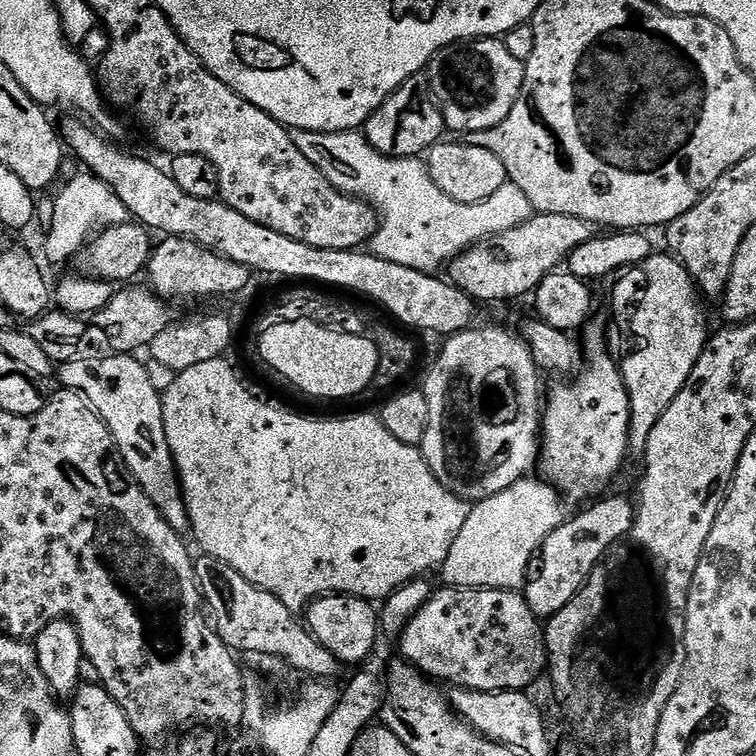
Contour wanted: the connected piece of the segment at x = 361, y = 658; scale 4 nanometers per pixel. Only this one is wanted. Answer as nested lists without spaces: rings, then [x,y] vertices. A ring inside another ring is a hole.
[[[333,594],[331,596],[317,596],[306,609],[306,627],[314,639],[341,665],[363,665],[364,661],[373,655],[376,648],[376,639],[381,639],[380,618],[373,601],[363,600],[357,596]],[[373,608],[373,609],[372,609]]]

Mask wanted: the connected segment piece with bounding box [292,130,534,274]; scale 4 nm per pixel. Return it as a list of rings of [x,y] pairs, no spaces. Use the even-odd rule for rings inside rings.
[[[363,131],[292,132],[292,141],[330,183],[347,196],[358,196],[372,205],[378,223],[370,239],[370,250],[386,262],[410,266],[419,272],[439,273],[452,259],[480,240],[510,230],[534,214],[531,202],[511,182],[504,184],[486,202],[454,202],[434,184],[423,159],[387,156],[370,146]]]

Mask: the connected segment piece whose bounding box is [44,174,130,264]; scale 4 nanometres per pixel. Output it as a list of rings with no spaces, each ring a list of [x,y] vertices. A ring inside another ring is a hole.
[[[91,174],[83,175],[74,177],[57,194],[56,205],[52,208],[52,225],[49,226],[48,237],[44,240],[44,252],[56,264],[70,259],[76,251],[79,253],[97,230],[106,229],[111,224],[127,224],[130,220],[128,210],[122,204],[122,198],[118,198],[114,190],[106,186],[106,182]]]

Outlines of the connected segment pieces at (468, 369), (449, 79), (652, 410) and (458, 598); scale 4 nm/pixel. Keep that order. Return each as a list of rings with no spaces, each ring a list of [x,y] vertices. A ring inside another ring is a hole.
[[[488,324],[485,328],[471,326],[463,332],[454,332],[443,341],[440,348],[440,357],[428,368],[428,377],[424,380],[422,391],[426,398],[426,406],[430,410],[430,422],[426,426],[426,434],[422,451],[424,460],[430,466],[430,470],[440,482],[442,482],[455,496],[463,496],[469,502],[479,502],[514,486],[519,480],[525,479],[528,472],[533,471],[534,463],[540,452],[540,441],[542,439],[542,388],[540,392],[541,369],[536,363],[532,348],[523,340],[523,337],[515,331],[503,328],[500,324]]]
[[[481,38],[452,44],[436,53],[428,63],[426,79],[429,89],[444,114],[444,126],[449,133],[485,132],[502,122],[514,102],[524,81],[525,61],[514,58],[506,50],[503,39]]]
[[[665,252],[662,256],[651,254],[639,264],[629,267],[620,277],[622,277],[621,280],[612,288],[612,316],[616,319],[616,332],[620,335],[621,346],[624,347],[624,357],[619,357],[618,363],[620,365],[620,373],[624,375],[626,390],[628,391],[628,397],[630,398],[630,414],[632,417],[630,418],[628,443],[633,449],[640,450],[643,449],[644,443],[650,438],[650,430],[654,430],[654,426],[658,426],[658,418],[662,418],[662,414],[666,414],[666,410],[669,408],[670,404],[674,402],[674,398],[681,392],[682,386],[689,380],[689,376],[698,362],[698,358],[701,357],[702,350],[708,343],[710,327],[708,328],[704,310],[700,304],[701,297],[699,289],[693,282],[693,278],[691,278],[689,271],[686,270],[680,260],[671,253]]]
[[[440,586],[435,589],[432,593],[432,597],[427,600],[422,607],[420,607],[413,616],[408,619],[407,626],[404,627],[403,632],[400,633],[398,637],[398,643],[400,643],[400,652],[399,655],[403,659],[407,660],[409,664],[412,664],[419,672],[424,673],[425,676],[431,678],[433,681],[441,682],[440,680],[445,680],[448,683],[448,686],[455,686],[458,688],[469,688],[475,692],[522,692],[528,689],[531,689],[531,684],[539,678],[540,675],[545,675],[546,665],[548,662],[548,649],[544,642],[544,629],[542,627],[542,620],[535,616],[530,610],[530,606],[527,605],[527,600],[524,597],[523,591],[513,590],[510,588],[457,588],[455,586]]]

